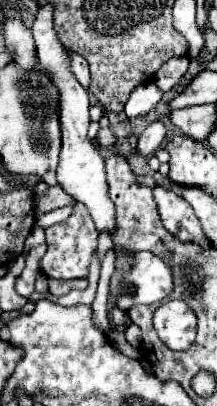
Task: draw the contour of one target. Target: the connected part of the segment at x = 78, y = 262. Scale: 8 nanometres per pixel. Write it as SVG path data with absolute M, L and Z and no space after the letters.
M75 203L69 219L45 229L45 233L47 233L47 253L41 259L43 275L53 277L53 279L87 279L89 277L89 263L91 263L91 257L97 249L99 233L95 229L85 205Z

